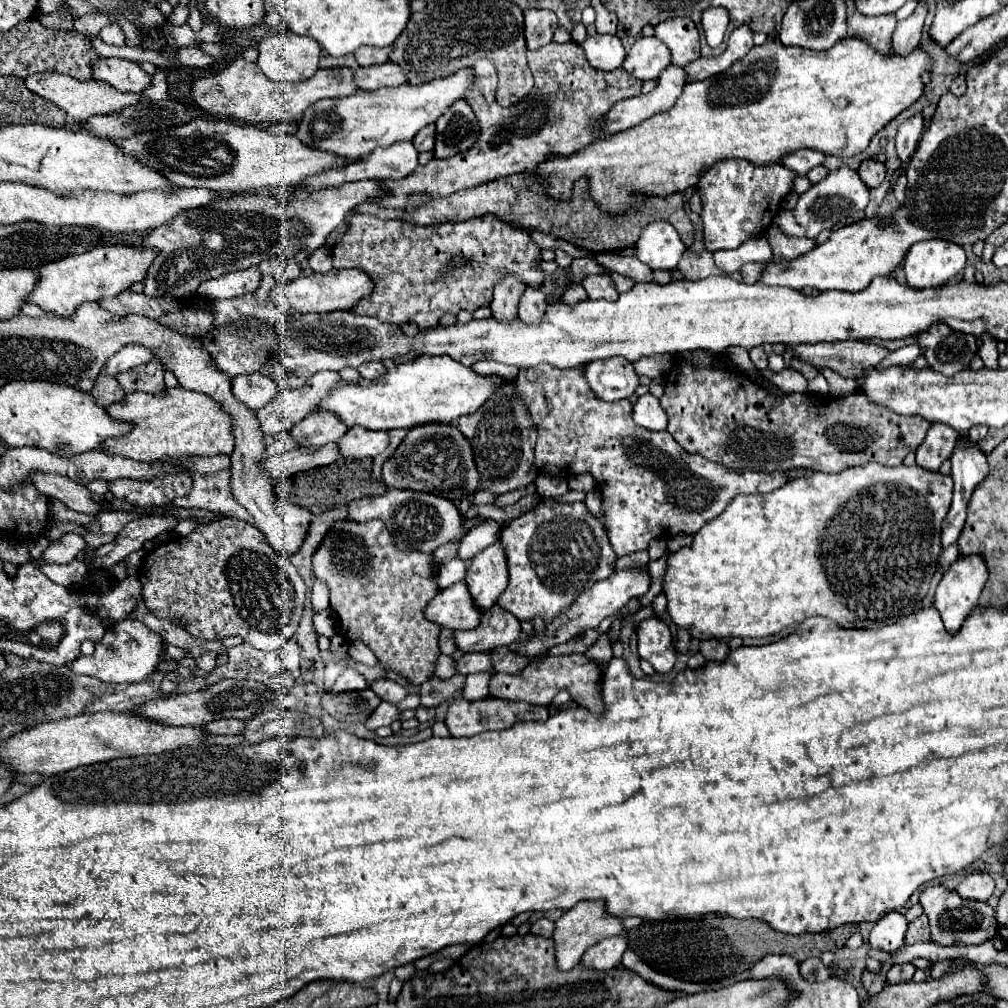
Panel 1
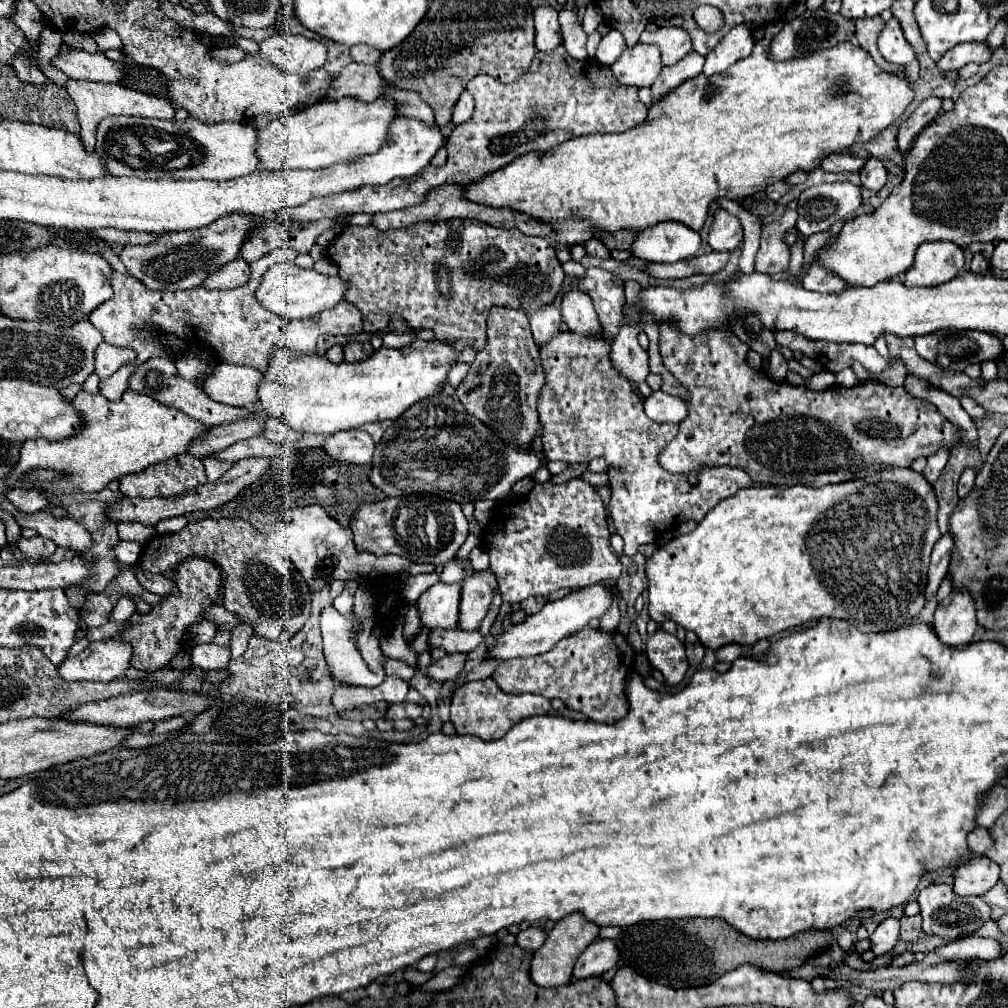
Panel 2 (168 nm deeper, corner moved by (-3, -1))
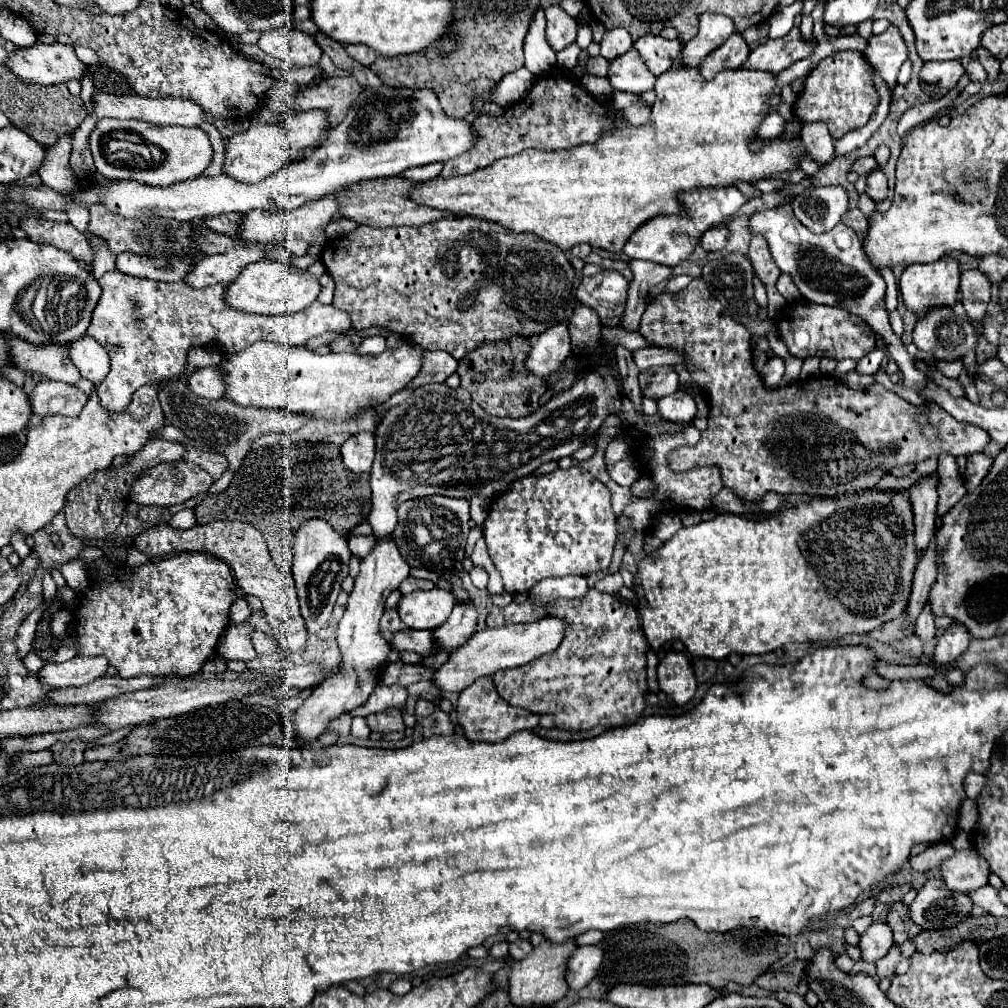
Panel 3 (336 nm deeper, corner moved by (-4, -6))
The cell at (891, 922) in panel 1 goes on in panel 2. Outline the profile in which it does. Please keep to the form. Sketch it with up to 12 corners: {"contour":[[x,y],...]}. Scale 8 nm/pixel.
{"contour":[[886,918],[870,934],[872,952],[882,956],[898,942],[900,920]]}

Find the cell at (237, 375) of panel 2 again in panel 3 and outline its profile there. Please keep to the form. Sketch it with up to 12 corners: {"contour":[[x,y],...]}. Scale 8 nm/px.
{"contour":[[219,367],[199,369],[189,387],[205,399],[227,393]]}

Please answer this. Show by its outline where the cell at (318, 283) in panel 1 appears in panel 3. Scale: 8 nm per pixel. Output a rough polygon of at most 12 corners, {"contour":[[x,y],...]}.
{"contour":[[279,261],[247,265],[225,289],[247,313],[305,311],[317,275]]}

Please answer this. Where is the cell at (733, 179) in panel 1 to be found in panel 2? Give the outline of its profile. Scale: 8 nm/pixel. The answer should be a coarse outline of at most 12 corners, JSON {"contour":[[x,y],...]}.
{"contour":[[720,208],[708,234],[716,252],[740,246],[740,220]]}

